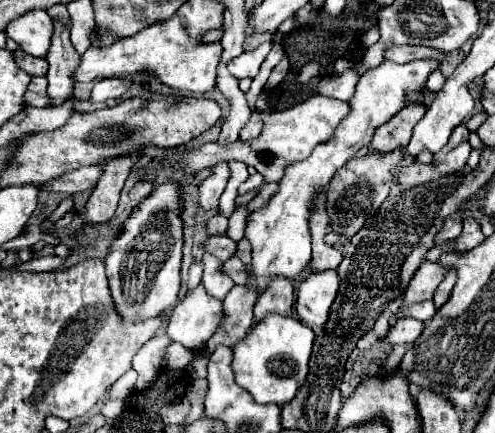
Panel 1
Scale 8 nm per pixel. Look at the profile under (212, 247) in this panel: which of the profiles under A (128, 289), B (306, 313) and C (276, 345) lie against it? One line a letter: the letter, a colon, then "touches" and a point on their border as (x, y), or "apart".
A: apart
B: apart
C: apart

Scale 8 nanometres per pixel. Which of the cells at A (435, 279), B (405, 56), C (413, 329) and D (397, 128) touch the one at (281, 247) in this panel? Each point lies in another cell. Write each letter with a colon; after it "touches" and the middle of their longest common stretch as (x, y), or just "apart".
A: apart
B: touches (411, 61)
C: apart
D: touches (384, 123)

